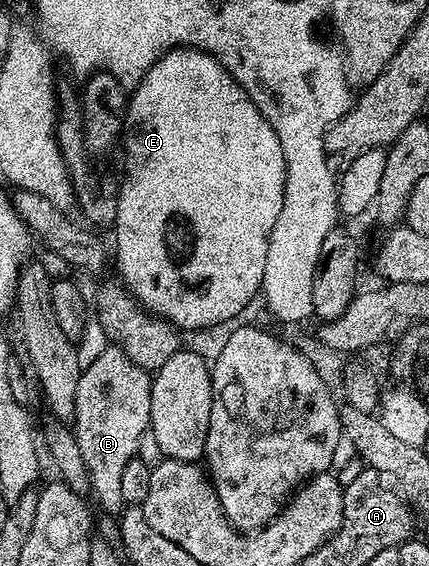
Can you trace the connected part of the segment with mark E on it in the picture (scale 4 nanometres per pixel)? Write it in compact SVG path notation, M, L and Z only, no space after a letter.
M177 46L173 50L168 50L151 69L143 76L143 80L132 87L131 93L127 98L125 108L125 129L123 131L123 146L125 142L125 179L122 180L121 186L116 191L117 195L117 220L115 223L115 231L117 230L117 270L121 273L120 281L124 283L130 294L149 311L150 314L157 315L158 318L165 318L172 326L176 326L182 332L188 330L205 330L208 326L217 326L220 322L229 322L236 314L241 314L249 306L249 301L253 297L258 297L261 281L263 280L263 272L267 268L267 248L269 247L269 237L271 236L271 228L275 228L275 220L279 220L279 212L283 212L283 192L285 191L285 160L283 158L283 144L279 140L279 136L275 136L275 128L271 128L271 124L267 124L267 120L263 116L263 112L259 112L259 108L251 100L251 96L247 96L247 92L235 81L227 72L227 68L223 68L223 64L215 56L211 56L206 50L197 50L194 46Z

